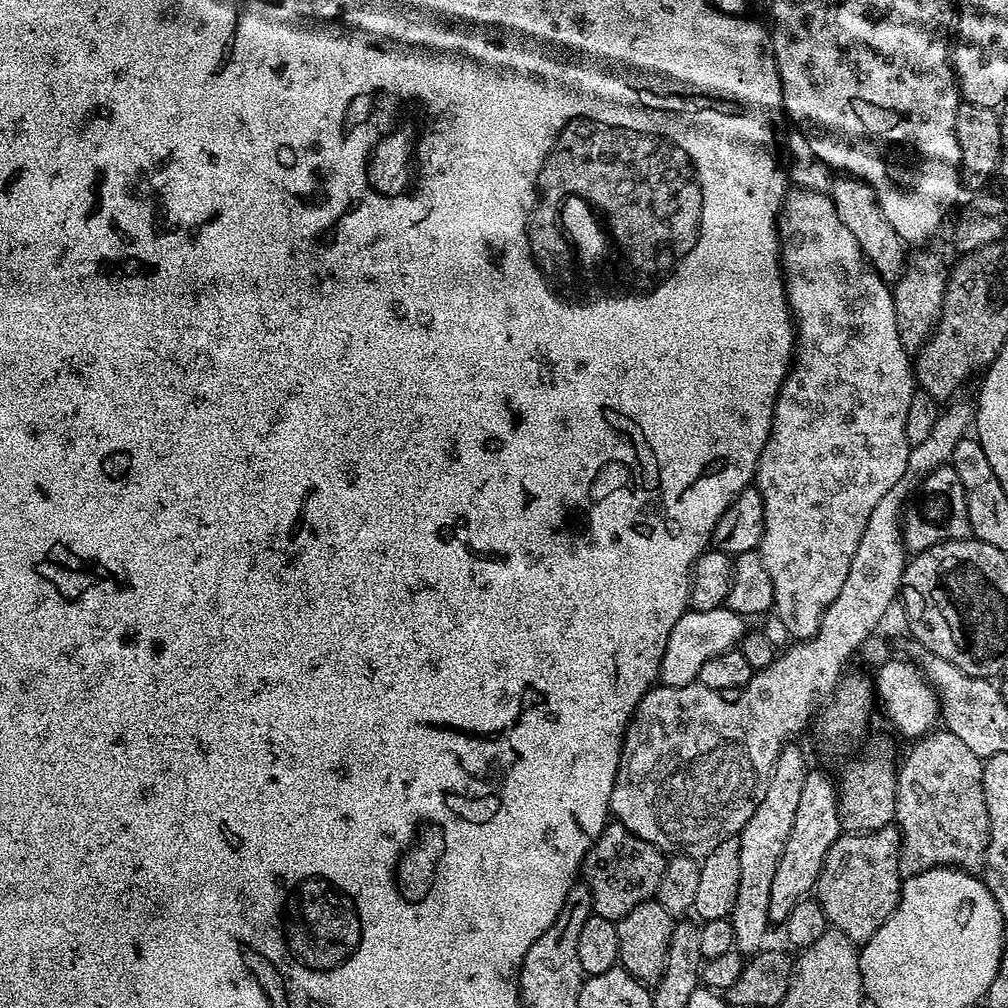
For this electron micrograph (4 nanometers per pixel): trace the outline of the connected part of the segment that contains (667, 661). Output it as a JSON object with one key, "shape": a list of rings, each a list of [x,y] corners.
{"shape":[[[727,606],[714,610],[686,611],[678,622],[674,622],[674,630],[670,630],[670,638],[666,638],[666,652],[662,654],[660,667],[660,684],[666,686],[686,686],[699,681],[700,671],[710,658],[723,652],[733,651],[744,639],[746,631],[745,617],[734,614]]]}

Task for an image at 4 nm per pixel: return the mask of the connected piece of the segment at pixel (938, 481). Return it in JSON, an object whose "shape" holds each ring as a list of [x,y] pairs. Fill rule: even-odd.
{"shape":[[[950,466],[935,468],[920,481],[902,513],[904,547],[909,553],[924,552],[944,540],[966,540],[970,536],[970,518],[966,514],[966,494],[958,474]]]}

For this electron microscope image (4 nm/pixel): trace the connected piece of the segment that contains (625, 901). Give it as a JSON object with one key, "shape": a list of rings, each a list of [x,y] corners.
{"shape":[[[615,822],[605,824],[602,834],[586,854],[582,865],[582,883],[592,895],[593,913],[614,921],[630,914],[634,906],[655,897],[658,882],[662,882],[667,865],[665,853],[626,830],[626,826]]]}

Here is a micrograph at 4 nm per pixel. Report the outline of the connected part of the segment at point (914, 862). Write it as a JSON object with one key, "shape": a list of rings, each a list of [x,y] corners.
{"shape":[[[933,730],[926,736],[919,737],[916,744],[908,752],[908,757],[904,760],[904,765],[899,765],[896,774],[896,819],[895,827],[900,830],[900,861],[898,870],[901,877],[916,876],[920,872],[925,872],[931,868],[958,868],[969,874],[983,869],[984,852],[988,848],[988,815],[986,814],[986,798],[984,797],[984,787],[982,786],[982,774],[984,773],[984,760],[974,750],[970,750],[958,737],[947,730]]]}

